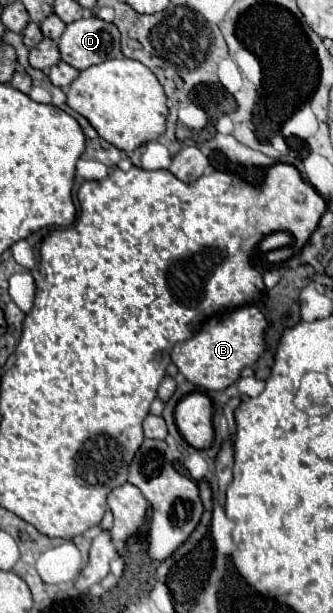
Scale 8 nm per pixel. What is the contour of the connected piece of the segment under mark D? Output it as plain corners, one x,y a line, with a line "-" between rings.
98,17
78,19
66,25
66,31
58,41
58,49
62,61
78,71
122,57
118,29
114,23
106,23

